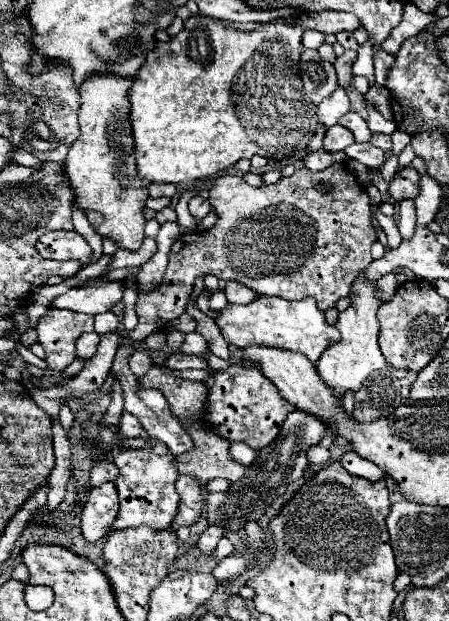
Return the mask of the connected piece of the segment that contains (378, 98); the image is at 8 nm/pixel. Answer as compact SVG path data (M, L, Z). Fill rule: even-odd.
M369 83L369 91L365 93L365 101L369 103L369 105L373 105L385 119L391 119L393 115L391 115L391 109L389 109L389 91L387 89L383 89L381 85L377 85L377 83Z

